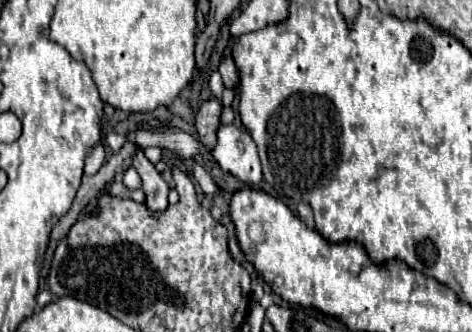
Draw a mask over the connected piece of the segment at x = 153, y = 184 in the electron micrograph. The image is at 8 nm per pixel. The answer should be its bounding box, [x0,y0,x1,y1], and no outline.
[133,150,169,212]

